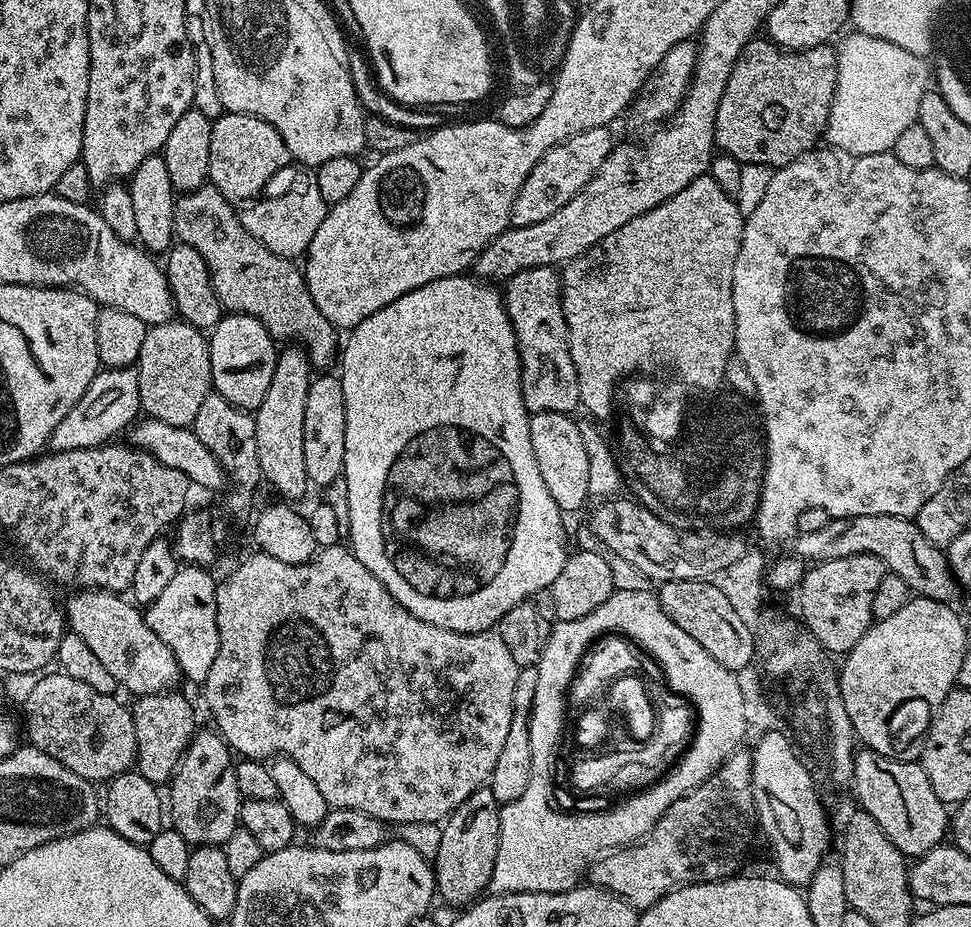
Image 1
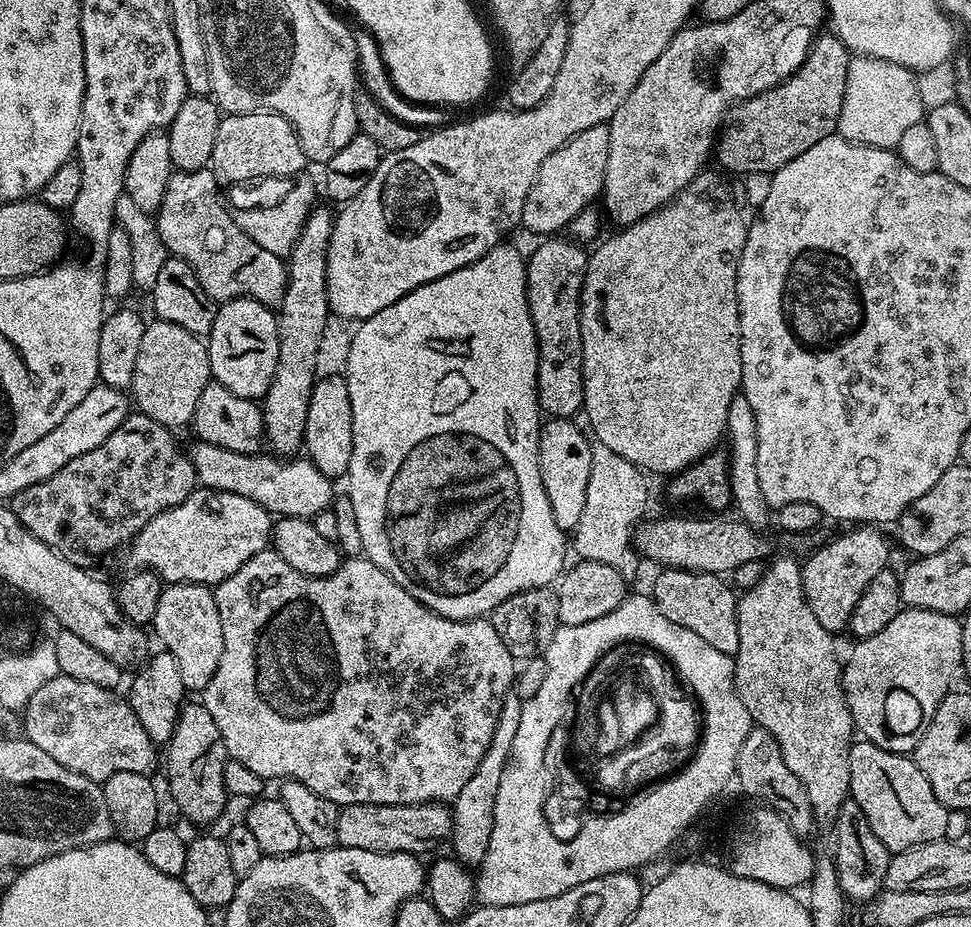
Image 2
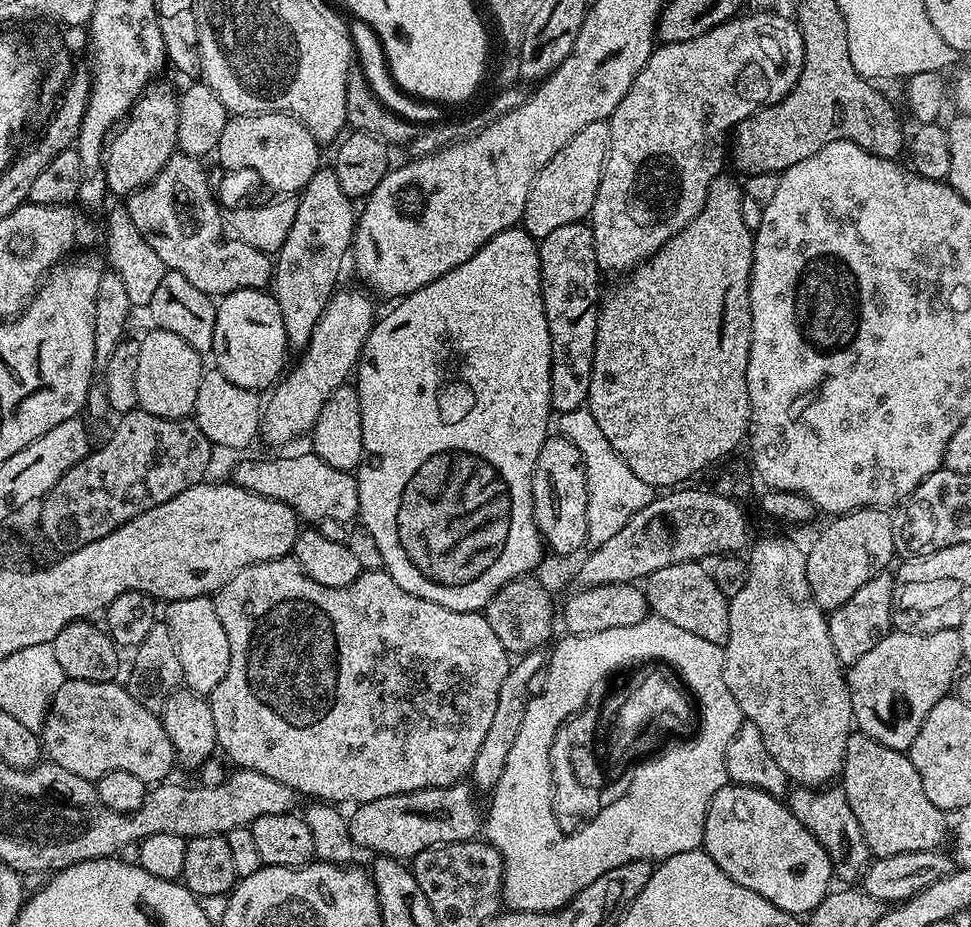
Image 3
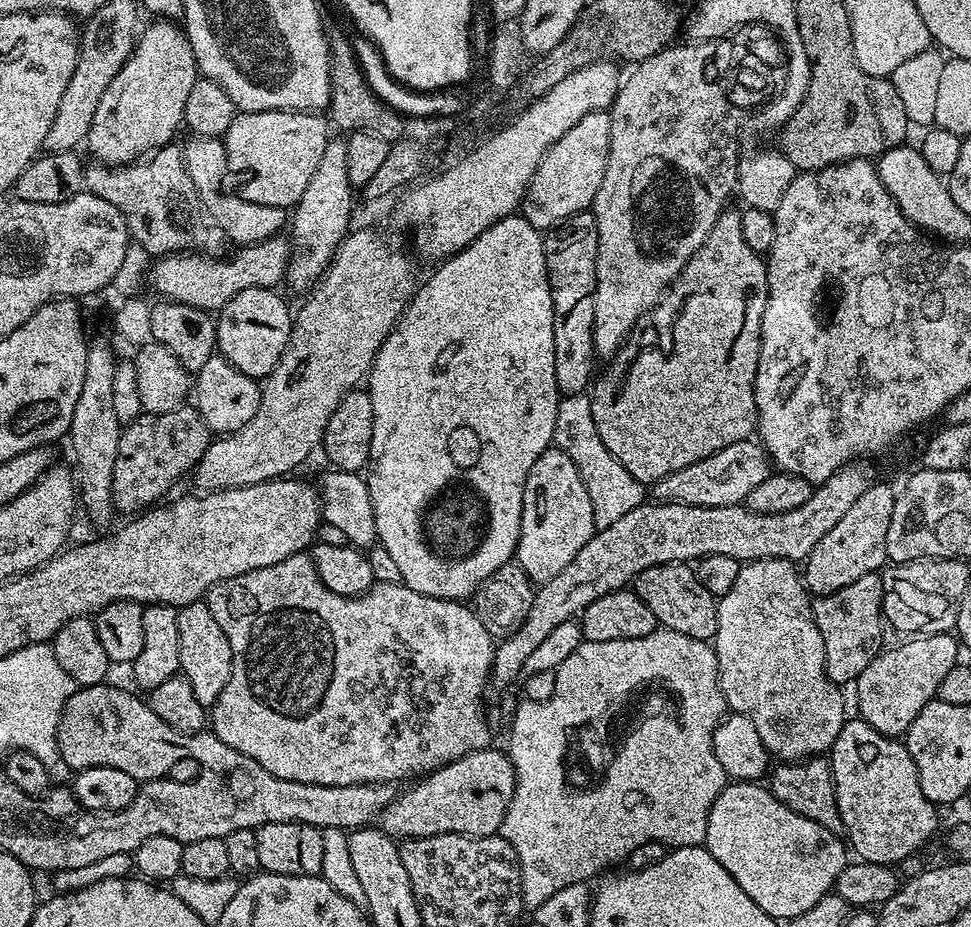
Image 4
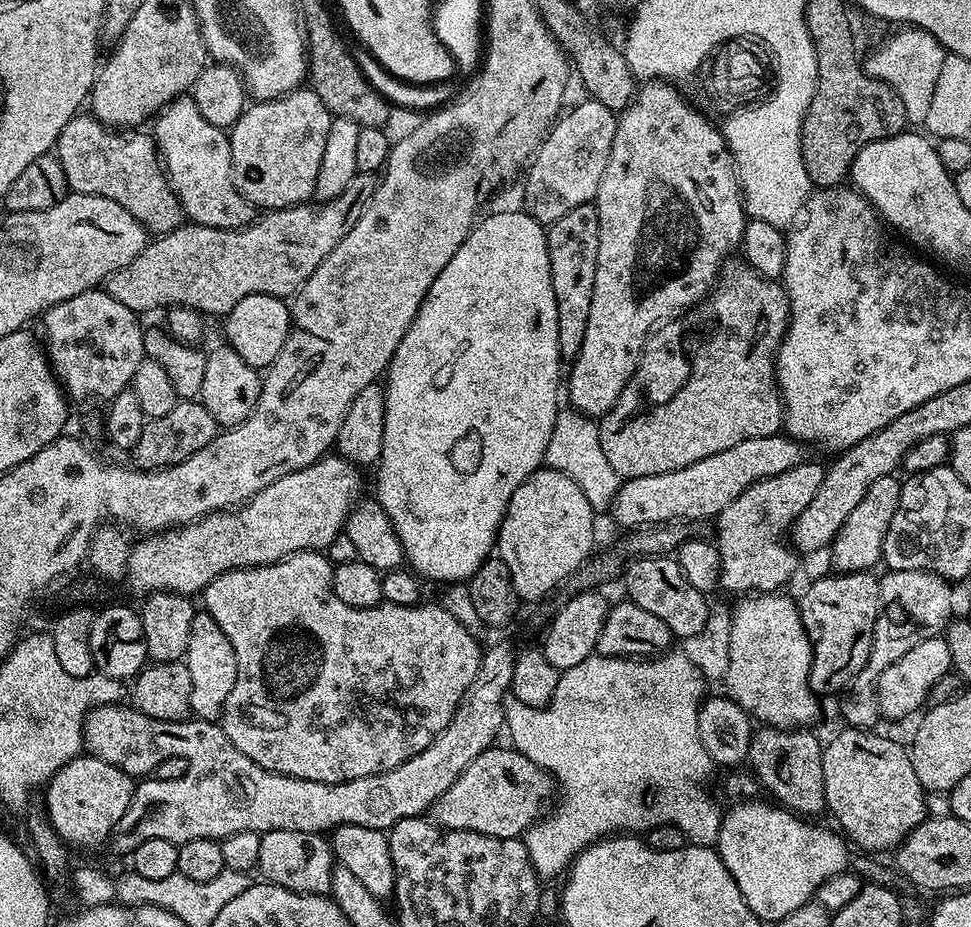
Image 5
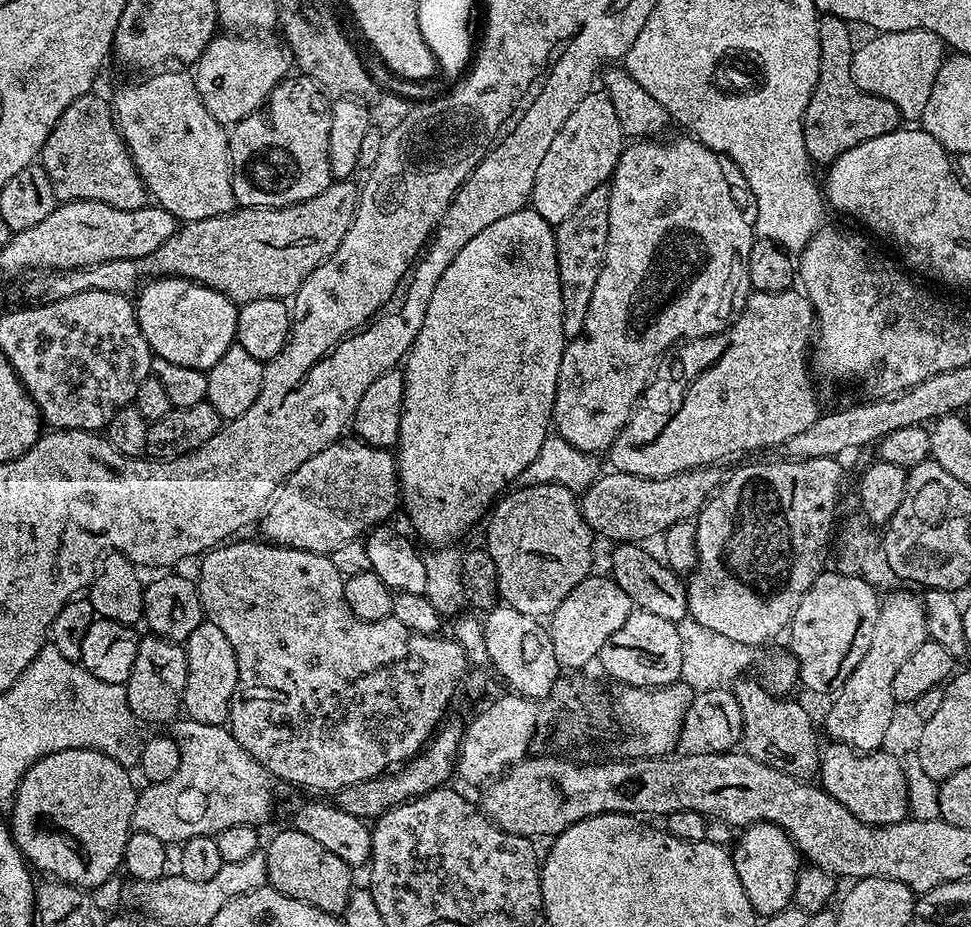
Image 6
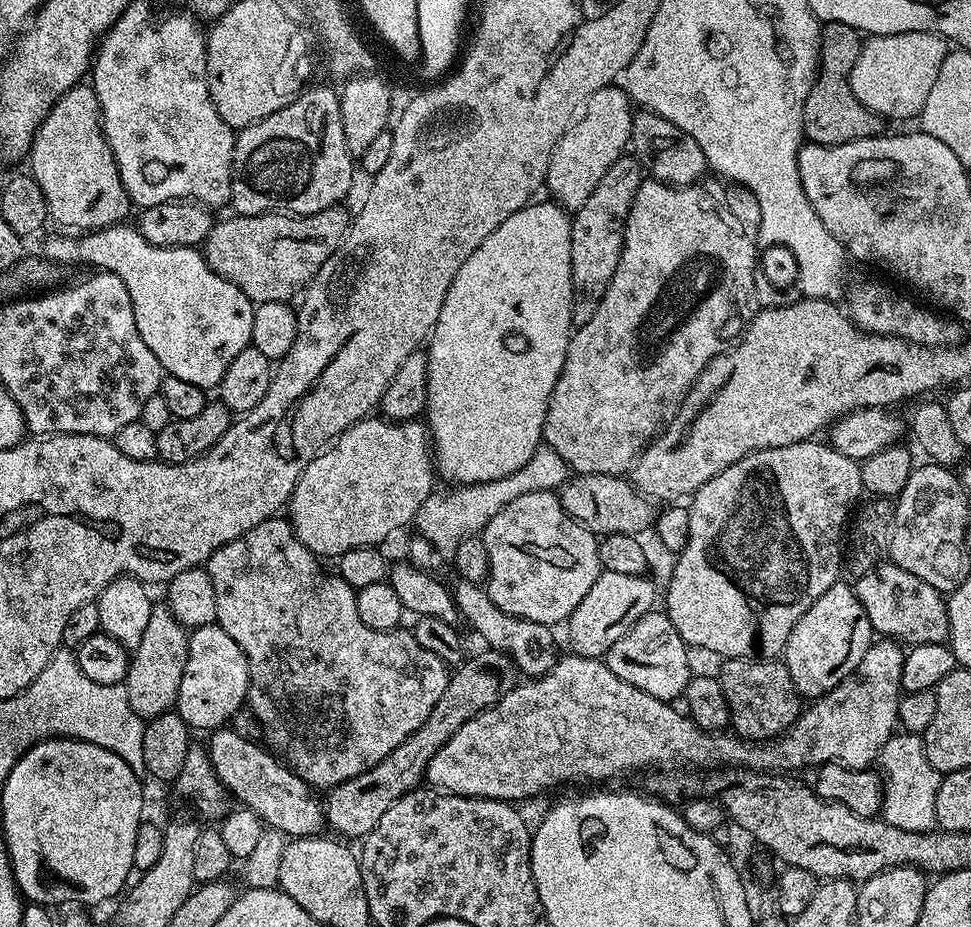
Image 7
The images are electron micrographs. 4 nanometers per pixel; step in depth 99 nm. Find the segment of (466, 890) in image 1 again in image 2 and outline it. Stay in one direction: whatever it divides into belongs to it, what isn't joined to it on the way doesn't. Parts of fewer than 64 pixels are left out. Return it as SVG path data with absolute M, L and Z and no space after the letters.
M515 694L502 698L502 710L498 713L498 726L494 726L494 738L490 738L490 746L486 746L486 754L482 754L482 762L478 762L478 770L466 786L462 786L462 794L451 801L452 844L451 855L465 866L479 866L484 861L486 850L490 846L490 834L497 820L494 814L494 802L498 794L498 786L502 786L504 772L512 759L514 750L514 734L518 734L518 726L522 726L522 706L525 701Z

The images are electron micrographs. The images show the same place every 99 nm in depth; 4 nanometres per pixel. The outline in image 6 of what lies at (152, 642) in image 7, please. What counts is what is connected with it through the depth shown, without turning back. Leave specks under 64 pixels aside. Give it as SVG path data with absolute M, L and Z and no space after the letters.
M144 634L140 636L138 658L134 658L134 670L130 670L128 689L128 705L137 721L145 720L148 724L164 724L175 721L181 715L188 677L188 653L177 641L163 640L160 636Z

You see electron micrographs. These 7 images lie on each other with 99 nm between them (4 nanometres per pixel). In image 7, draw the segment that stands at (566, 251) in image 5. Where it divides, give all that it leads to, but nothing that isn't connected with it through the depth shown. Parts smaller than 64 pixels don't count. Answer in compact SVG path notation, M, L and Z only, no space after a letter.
M625 154L602 174L594 194L586 198L581 208L575 209L571 217L570 266L572 267L572 323L579 326L590 322L594 310L606 294L610 278L620 261L620 250L624 245L624 223L634 202L634 194L642 183L642 167L632 154Z

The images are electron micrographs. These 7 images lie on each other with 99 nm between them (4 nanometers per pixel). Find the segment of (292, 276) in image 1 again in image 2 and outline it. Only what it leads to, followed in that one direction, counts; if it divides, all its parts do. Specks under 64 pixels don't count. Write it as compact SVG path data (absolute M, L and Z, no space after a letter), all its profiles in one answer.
M211 167L199 168L193 172L173 171L166 194L162 198L162 206L154 214L156 230L162 242L171 255L182 258L192 267L198 282L210 294L210 298L217 302L226 300L240 300L249 296L269 306L278 306L284 297L288 285L288 266L278 254L270 254L250 234L243 232L234 222L230 208L220 201L221 185L216 183L216 176Z

